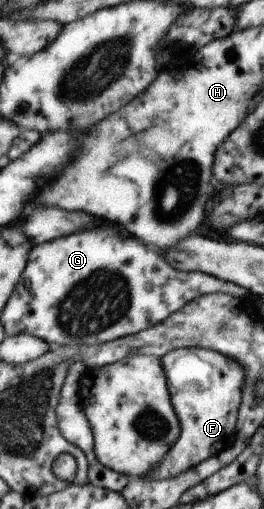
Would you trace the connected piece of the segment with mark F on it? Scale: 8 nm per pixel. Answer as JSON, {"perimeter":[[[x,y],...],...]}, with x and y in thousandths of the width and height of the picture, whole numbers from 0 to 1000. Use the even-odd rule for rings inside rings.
{"perimeter":[[[674,684],[610,703],[655,800],[686,833],[686,857],[625,904],[572,925],[568,943],[701,929],[769,904],[864,884],[898,859],[905,800],[920,790],[924,721],[837,692],[765,684]]]}

